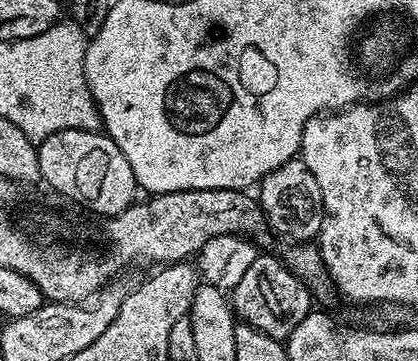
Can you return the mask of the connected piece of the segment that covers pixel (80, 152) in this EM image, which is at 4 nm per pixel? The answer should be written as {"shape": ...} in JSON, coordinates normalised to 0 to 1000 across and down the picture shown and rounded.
{"shape":[[[189,355],[132,366],[91,399],[89,438],[96,493],[120,521],[182,565],[199,565],[230,598],[270,601],[289,593],[325,554],[323,529],[330,532],[333,515],[313,452],[249,366],[208,366]]]}

